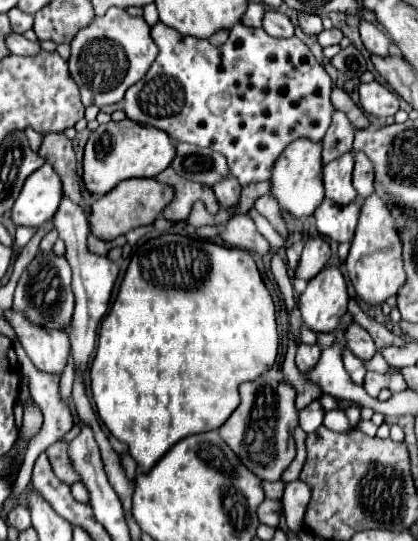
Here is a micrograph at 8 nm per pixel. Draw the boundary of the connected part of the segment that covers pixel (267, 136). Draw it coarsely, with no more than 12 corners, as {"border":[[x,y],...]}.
{"border":[[158,21],[126,117],[266,181],[330,127],[332,79],[298,37],[222,47]]}

